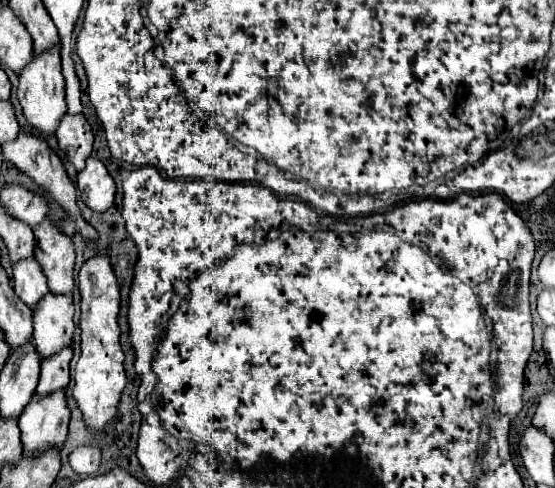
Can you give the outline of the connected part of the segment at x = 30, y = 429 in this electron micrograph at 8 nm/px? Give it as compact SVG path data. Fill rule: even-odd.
M64 389L58 393L48 393L46 397L38 397L38 393L34 393L34 401L26 405L22 417L18 419L24 455L38 455L48 447L62 449L68 435L68 421L70 409Z

